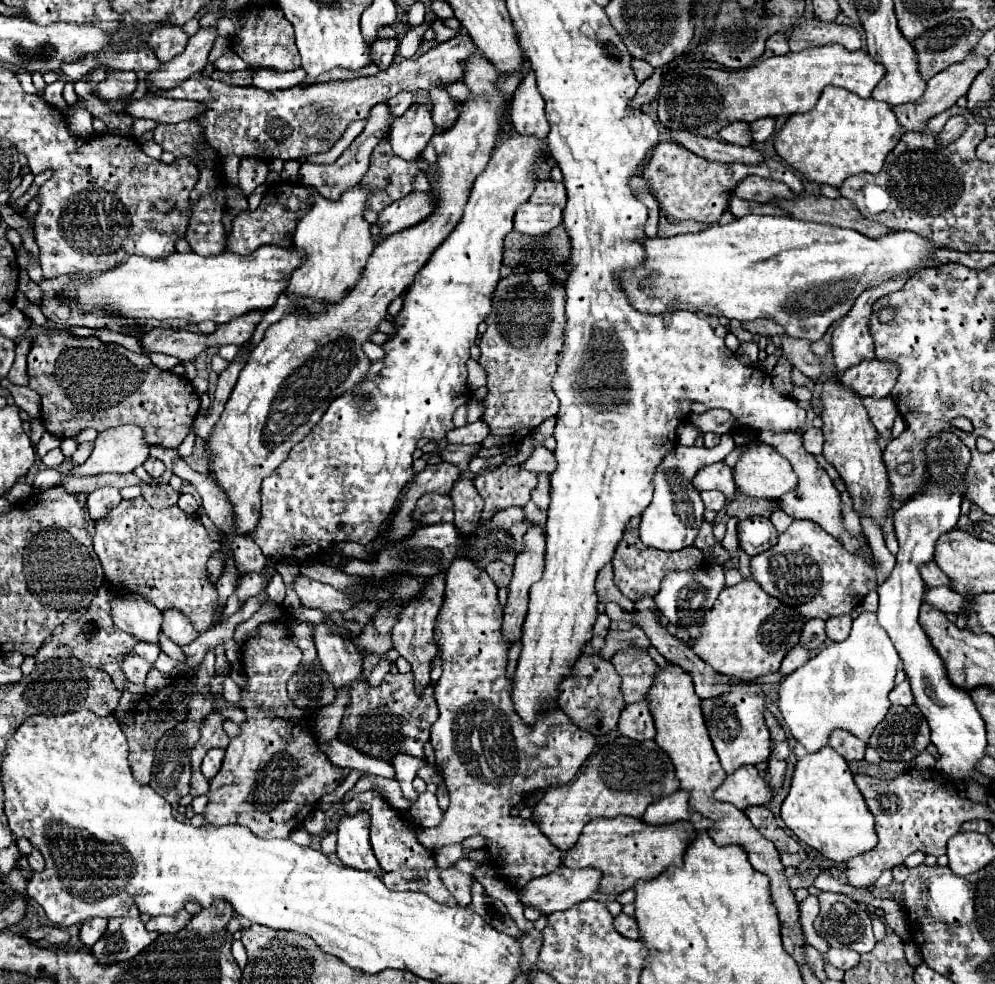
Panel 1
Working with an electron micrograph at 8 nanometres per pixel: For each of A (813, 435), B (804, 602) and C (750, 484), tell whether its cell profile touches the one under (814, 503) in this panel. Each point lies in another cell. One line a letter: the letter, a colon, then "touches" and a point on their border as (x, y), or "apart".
A: touches (802, 445)
B: touches (829, 533)
C: touches (790, 465)

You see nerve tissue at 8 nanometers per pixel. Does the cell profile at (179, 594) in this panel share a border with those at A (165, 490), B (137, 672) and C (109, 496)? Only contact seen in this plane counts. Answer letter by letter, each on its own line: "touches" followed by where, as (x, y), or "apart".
A: touches (155, 507)
B: apart
C: touches (109, 511)

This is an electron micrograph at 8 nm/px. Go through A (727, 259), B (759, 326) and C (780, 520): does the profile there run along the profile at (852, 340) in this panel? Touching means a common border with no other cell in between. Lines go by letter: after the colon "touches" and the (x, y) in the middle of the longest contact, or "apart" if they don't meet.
A: touches (871, 289)
B: apart
C: apart

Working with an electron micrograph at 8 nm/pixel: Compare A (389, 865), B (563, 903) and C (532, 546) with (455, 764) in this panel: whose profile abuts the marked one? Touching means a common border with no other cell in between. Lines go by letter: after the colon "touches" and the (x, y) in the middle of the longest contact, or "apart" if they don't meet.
A: touches (421, 843)
B: touches (542, 875)
C: touches (501, 627)

